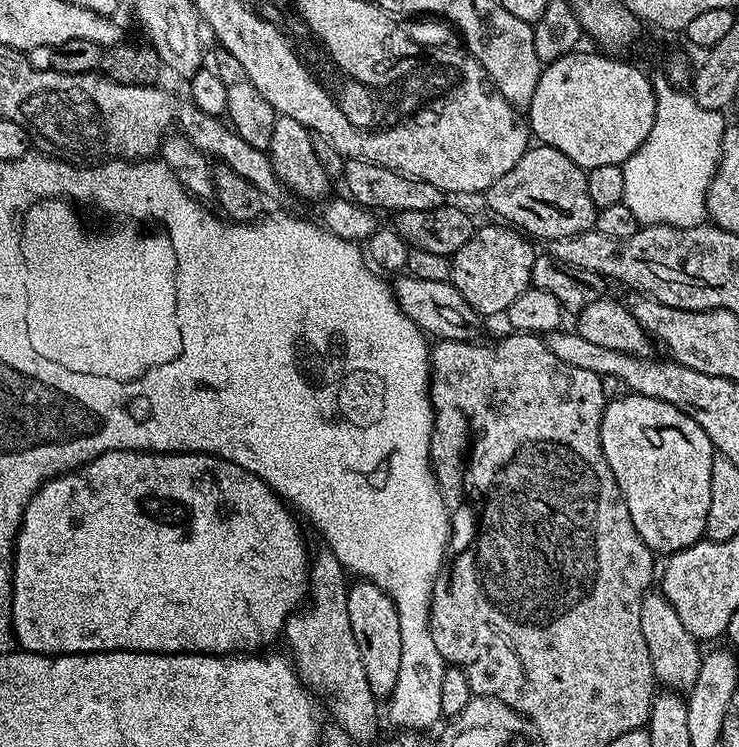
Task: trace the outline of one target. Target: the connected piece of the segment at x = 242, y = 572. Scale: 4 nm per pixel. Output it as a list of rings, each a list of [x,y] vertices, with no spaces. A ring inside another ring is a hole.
[[[118,450],[118,451],[117,451],[117,452],[107,452],[107,453],[106,453],[106,454],[102,454],[102,455],[101,455],[101,456],[99,456],[99,457],[98,457],[98,458],[94,458],[94,459],[93,459],[93,460],[92,460],[92,461],[90,461],[90,462],[89,462],[89,464],[83,464],[83,466],[82,466],[82,467],[81,467],[81,468],[75,468],[75,469],[74,469],[74,470],[73,470],[73,471],[72,471],[72,472],[66,472],[66,473],[64,473],[64,475],[63,475],[63,476],[55,476],[55,478],[54,478],[54,479],[53,479],[53,480],[46,480],[46,481],[44,481],[44,483],[43,483],[43,484],[41,484],[41,486],[40,486],[40,488],[39,488],[39,490],[37,490],[37,491],[36,491],[36,493],[34,493],[34,495],[32,495],[32,497],[31,497],[31,498],[30,498],[30,502],[29,502],[29,503],[28,503],[28,504],[27,504],[27,506],[26,506],[26,507],[24,507],[24,517],[23,517],[23,518],[22,518],[22,522],[21,522],[21,523],[20,523],[20,529],[19,529],[19,530],[18,530],[18,534],[17,534],[17,535],[16,535],[16,546],[15,546],[15,549],[14,549],[14,551],[13,551],[13,554],[12,554],[12,634],[13,634],[13,637],[14,637],[14,640],[15,640],[15,643],[16,643],[16,644],[17,644],[17,645],[19,645],[19,647],[20,647],[20,648],[21,648],[21,649],[23,649],[23,651],[25,651],[25,652],[37,652],[37,653],[38,653],[38,654],[42,654],[42,655],[43,655],[43,656],[74,656],[74,655],[77,655],[77,654],[87,654],[87,653],[90,653],[90,652],[167,652],[167,653],[169,653],[169,654],[175,654],[175,653],[178,653],[178,652],[186,652],[186,653],[189,653],[189,654],[199,654],[199,655],[201,655],[201,656],[215,656],[215,655],[217,655],[217,654],[256,654],[256,653],[259,653],[259,652],[260,652],[260,651],[261,651],[261,650],[264,650],[264,649],[267,649],[267,648],[268,648],[268,647],[269,647],[269,646],[272,646],[272,645],[268,645],[268,646],[267,646],[267,644],[272,644],[272,643],[274,643],[274,642],[275,642],[275,640],[276,640],[276,639],[277,639],[277,640],[278,640],[278,641],[279,641],[279,640],[280,640],[280,639],[281,639],[281,636],[282,636],[282,633],[283,633],[283,631],[284,631],[284,623],[285,623],[285,622],[287,622],[287,621],[288,621],[288,618],[289,618],[289,616],[291,616],[291,615],[292,615],[292,613],[293,613],[293,612],[295,612],[295,611],[297,611],[297,609],[299,609],[299,608],[300,608],[300,607],[301,607],[301,605],[303,605],[303,604],[304,604],[304,603],[305,603],[305,600],[306,600],[306,593],[307,593],[307,591],[308,591],[308,574],[309,574],[309,571],[310,571],[310,551],[309,551],[309,552],[308,552],[308,548],[307,548],[307,546],[306,546],[306,545],[304,545],[304,536],[303,536],[303,534],[302,534],[302,533],[300,533],[300,524],[299,524],[299,522],[298,522],[298,521],[296,521],[296,520],[295,520],[295,518],[294,518],[294,517],[292,517],[292,514],[293,514],[293,515],[294,515],[294,512],[293,512],[293,509],[292,509],[292,508],[291,508],[291,507],[289,507],[289,505],[288,505],[288,504],[287,504],[287,503],[285,503],[285,501],[284,501],[284,500],[283,500],[283,499],[281,499],[281,497],[279,497],[279,496],[277,496],[277,495],[276,495],[276,493],[275,493],[275,492],[273,492],[273,491],[272,491],[272,487],[270,487],[270,486],[269,486],[269,484],[268,484],[268,483],[267,483],[267,482],[265,482],[265,481],[264,481],[264,480],[260,480],[260,479],[258,479],[258,478],[257,478],[257,476],[255,476],[255,475],[254,475],[254,474],[250,474],[250,473],[249,473],[249,472],[247,472],[247,471],[246,471],[246,470],[242,470],[242,466],[238,466],[238,465],[237,465],[237,464],[235,464],[235,463],[234,463],[234,462],[230,462],[230,461],[229,461],[229,460],[223,460],[223,459],[222,459],[222,458],[218,458],[218,457],[217,457],[217,456],[207,456],[207,454],[205,454],[205,452],[131,452],[131,451],[130,451],[130,450]]]

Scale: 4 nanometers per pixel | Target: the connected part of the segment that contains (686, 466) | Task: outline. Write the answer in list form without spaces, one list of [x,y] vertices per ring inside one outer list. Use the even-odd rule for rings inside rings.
[[[630,394],[605,403],[600,441],[606,462],[618,482],[618,490],[622,490],[630,510],[630,522],[634,522],[634,530],[638,530],[642,542],[646,542],[653,553],[681,552],[702,539],[709,531],[710,470],[714,449],[710,438],[706,438],[706,430],[702,430],[694,418],[682,414],[682,410],[678,410],[678,406],[670,406],[670,402]]]

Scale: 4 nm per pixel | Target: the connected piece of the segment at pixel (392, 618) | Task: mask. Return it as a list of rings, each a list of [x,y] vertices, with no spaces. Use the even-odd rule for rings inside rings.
[[[363,578],[355,583],[349,587],[346,598],[346,610],[350,610],[350,630],[354,630],[354,642],[362,654],[362,667],[366,670],[370,690],[377,698],[388,698],[398,682],[398,670],[402,666],[402,629],[398,627],[398,610],[378,585]]]

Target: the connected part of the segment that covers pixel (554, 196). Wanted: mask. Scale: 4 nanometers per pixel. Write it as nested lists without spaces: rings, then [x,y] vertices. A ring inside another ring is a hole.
[[[545,144],[532,146],[514,162],[514,170],[502,174],[502,178],[488,188],[488,208],[496,215],[493,217],[537,241],[551,242],[586,232],[595,225],[598,213],[586,191],[587,177],[587,171],[570,162],[566,154]]]

